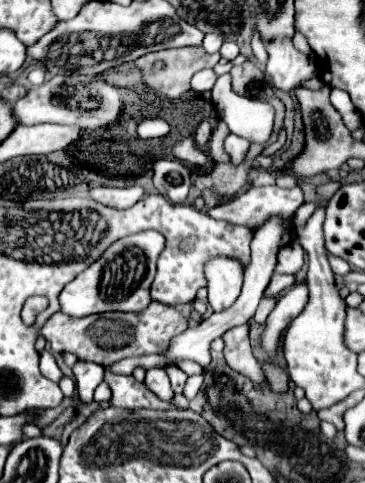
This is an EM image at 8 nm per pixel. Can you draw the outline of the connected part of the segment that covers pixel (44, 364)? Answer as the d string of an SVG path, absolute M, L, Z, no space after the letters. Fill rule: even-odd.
M50 350L40 352L40 372L42 372L44 378L48 378L52 382L58 382L62 378L62 372L60 372L60 368L56 364L56 358L52 356Z

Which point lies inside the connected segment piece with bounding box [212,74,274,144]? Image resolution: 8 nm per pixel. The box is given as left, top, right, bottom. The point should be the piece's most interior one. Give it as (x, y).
(248, 117)

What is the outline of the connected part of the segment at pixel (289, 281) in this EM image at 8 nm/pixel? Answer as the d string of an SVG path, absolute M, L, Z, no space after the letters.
M274 274L266 290L268 290L268 294L274 296L274 294L280 294L280 292L284 292L286 288L294 286L294 284L296 284L296 276L294 276L294 274Z

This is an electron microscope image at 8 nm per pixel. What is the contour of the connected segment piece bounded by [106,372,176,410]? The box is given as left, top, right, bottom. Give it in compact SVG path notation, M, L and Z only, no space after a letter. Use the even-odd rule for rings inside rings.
M106 372L106 382L112 388L112 406L126 408L126 410L138 410L138 408L150 408L150 410L170 410L176 408L174 404L164 404L152 396L150 390L146 390L144 384L136 382L132 376L118 376Z

